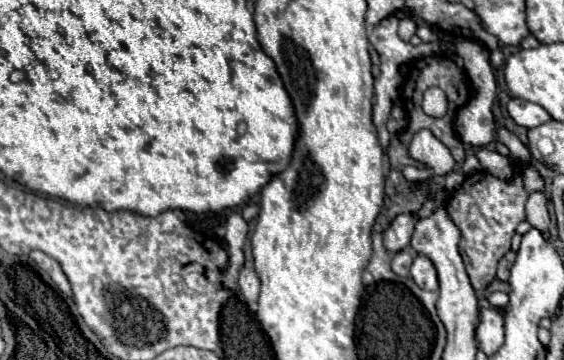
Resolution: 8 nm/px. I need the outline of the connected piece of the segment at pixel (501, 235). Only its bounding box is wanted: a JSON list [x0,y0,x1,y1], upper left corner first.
[447,164,545,290]

